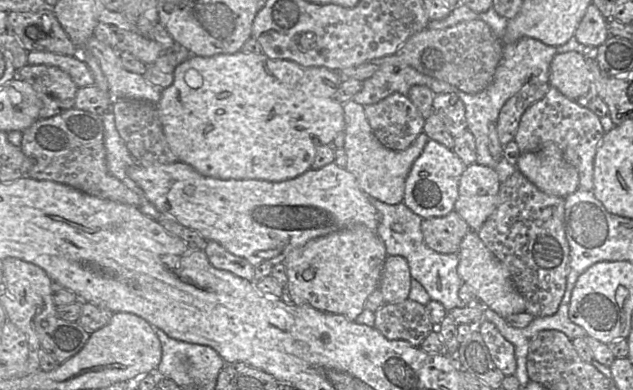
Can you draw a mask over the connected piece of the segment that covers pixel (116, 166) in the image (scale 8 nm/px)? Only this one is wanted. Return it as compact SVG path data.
M112 109L103 113L101 117L104 125L104 144L109 172L138 195L140 199L138 208L145 215L158 220L161 213L146 198L142 188L127 175L127 169L136 162L116 129Z

